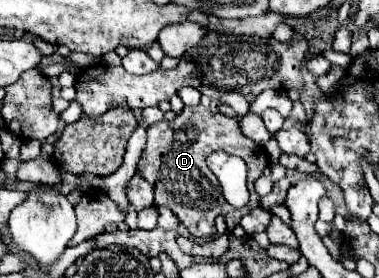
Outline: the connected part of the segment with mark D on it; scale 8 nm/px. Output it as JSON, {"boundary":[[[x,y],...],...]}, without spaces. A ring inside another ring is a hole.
{"boundary":[[[197,105],[197,107],[185,107],[173,121],[163,119],[147,129],[147,145],[141,153],[137,171],[147,183],[153,185],[157,207],[169,207],[179,217],[179,221],[183,221],[191,229],[195,237],[211,237],[215,235],[215,217],[219,213],[225,213],[227,229],[231,231],[241,221],[243,215],[259,207],[259,195],[253,183],[261,177],[267,165],[269,159],[265,149],[243,135],[237,117],[213,113],[211,109]],[[215,149],[225,149],[227,153],[243,157],[243,161],[249,167],[251,201],[243,209],[235,209],[223,199],[219,191],[219,181],[205,165],[205,157]]]}

